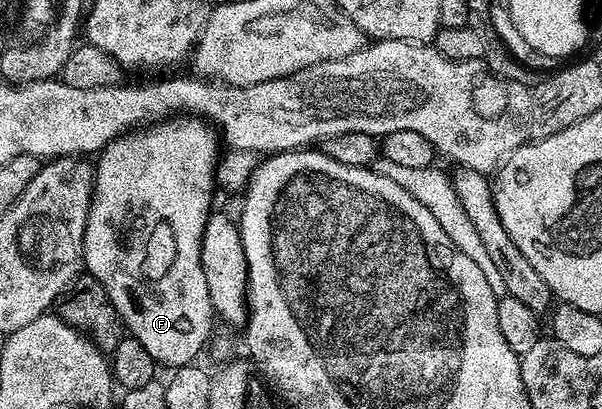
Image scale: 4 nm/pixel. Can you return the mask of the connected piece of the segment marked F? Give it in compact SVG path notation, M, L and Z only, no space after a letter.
M181 113L171 119L162 119L158 123L147 124L143 129L120 135L104 146L104 150L99 152L97 158L100 160L95 160L94 163L92 203L88 207L88 220L84 234L83 270L95 277L102 285L102 289L106 289L106 297L110 297L114 309L118 309L127 334L139 341L145 347L146 353L150 353L150 357L156 359L157 364L164 366L165 363L168 369L189 366L195 360L192 358L203 349L204 342L207 344L213 334L212 319L214 323L214 312L210 301L210 289L206 289L206 275L202 273L202 265L200 264L200 246L202 245L202 233L206 229L206 221L214 211L212 190L216 191L218 187L216 164L221 151L222 143L215 127L197 116Z

